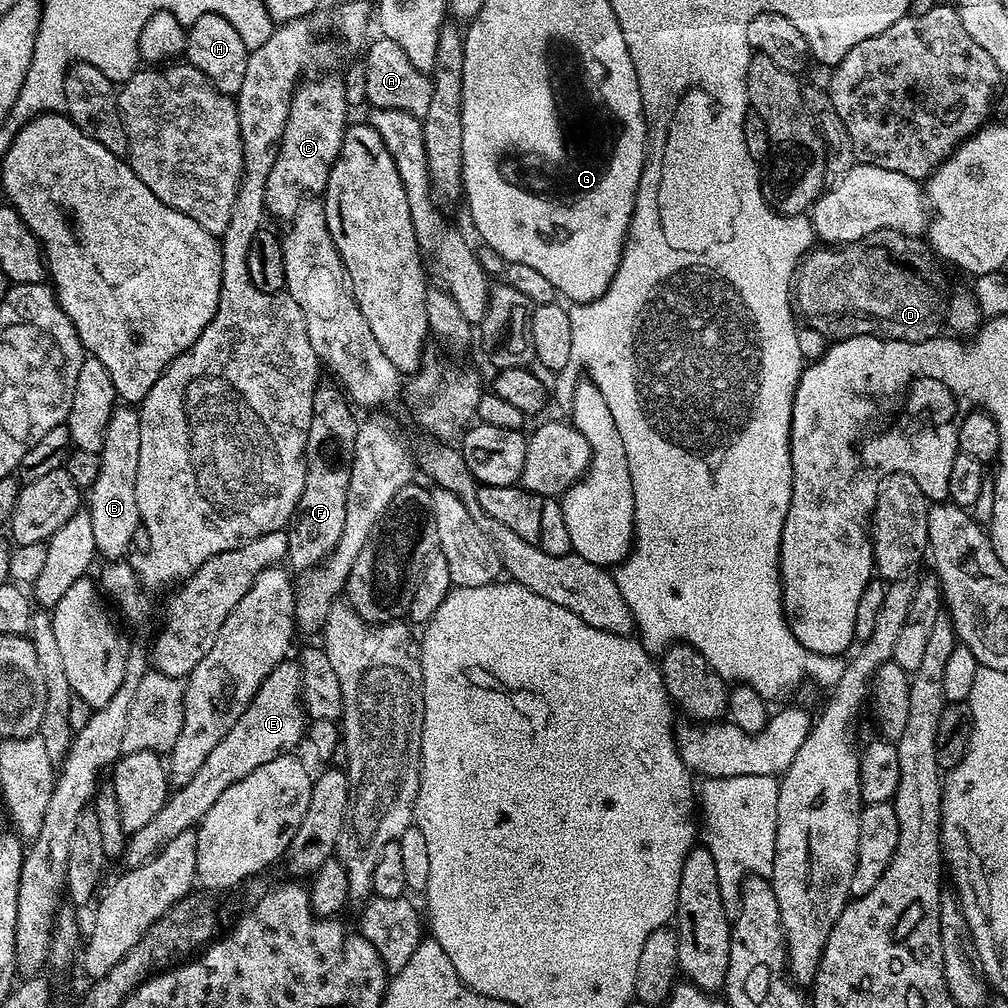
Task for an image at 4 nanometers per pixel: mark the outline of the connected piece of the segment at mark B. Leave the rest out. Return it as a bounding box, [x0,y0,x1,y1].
[86,406,142,562]

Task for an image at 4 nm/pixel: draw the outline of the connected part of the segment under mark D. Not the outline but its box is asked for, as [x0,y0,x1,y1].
[794,228,950,344]

